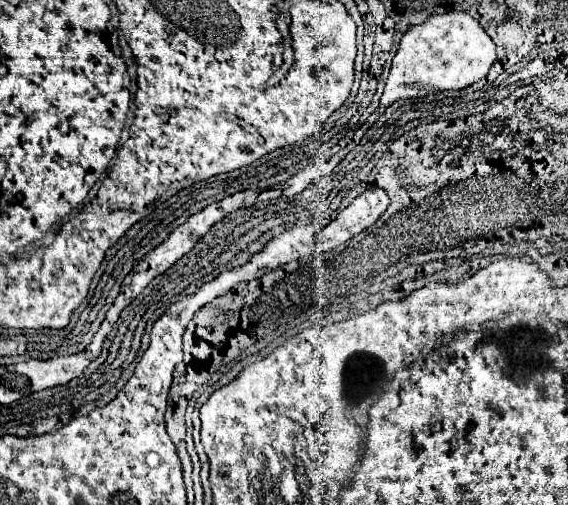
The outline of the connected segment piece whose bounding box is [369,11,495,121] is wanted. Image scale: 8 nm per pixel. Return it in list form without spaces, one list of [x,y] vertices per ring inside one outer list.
[[[447,11],[443,15],[435,13],[401,37],[385,91],[381,95],[381,105],[369,121],[377,121],[383,111],[399,99],[423,97],[445,89],[465,89],[467,85],[483,79],[493,61],[495,43],[477,19],[461,11]]]

